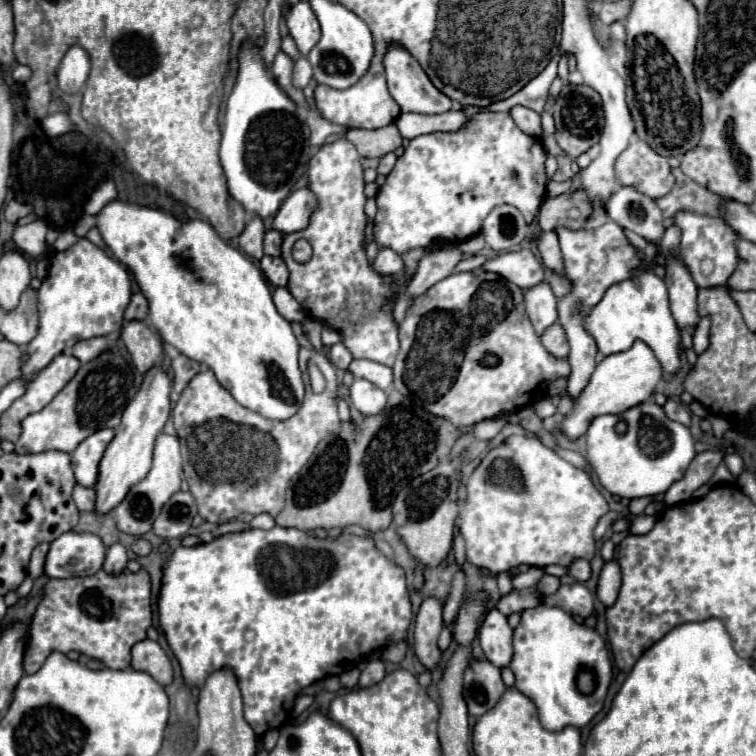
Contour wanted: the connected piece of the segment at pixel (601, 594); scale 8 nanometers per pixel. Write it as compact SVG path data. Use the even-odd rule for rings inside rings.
M616 560L606 562L598 580L598 600L606 606L612 606L614 600L618 598L618 590L620 590L620 566Z

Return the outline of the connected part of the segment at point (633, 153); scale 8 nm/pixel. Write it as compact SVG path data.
M638 138L616 160L616 172L622 184L630 184L654 200L666 196L674 186L668 160Z

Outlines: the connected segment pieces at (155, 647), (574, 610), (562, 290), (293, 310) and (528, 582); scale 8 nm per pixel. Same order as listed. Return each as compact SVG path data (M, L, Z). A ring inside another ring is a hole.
M148 638L134 644L134 648L132 648L132 668L148 672L162 686L172 684L172 678L174 678L170 658L166 656L166 652L162 650L162 646L158 642L152 642Z
M580 582L560 586L558 592L544 596L542 604L558 606L564 612L570 612L572 616L580 616L580 618L588 618L594 610L594 598L592 598L590 590Z
M548 272L546 282L550 284L550 288L552 288L552 292L554 292L556 296L564 296L564 294L570 290L570 282L568 282L564 276L556 274L556 272Z
M276 288L274 290L274 304L278 308L278 312L288 320L288 322L302 322L306 318L302 306L298 304L298 300L294 300L294 296L290 294L288 288Z
M532 566L532 568L528 568L528 572L516 574L516 576L512 578L512 584L514 584L516 590L522 590L522 588L534 588L534 586L540 582L540 578L542 578L544 574L546 574L544 568Z

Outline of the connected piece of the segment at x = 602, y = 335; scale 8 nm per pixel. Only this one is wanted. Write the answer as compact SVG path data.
M646 270L638 278L618 282L608 288L600 304L594 306L586 320L588 332L594 336L598 350L604 356L628 350L636 340L646 342L656 354L664 378L674 376L680 370L680 330L668 308L666 284L652 272Z

